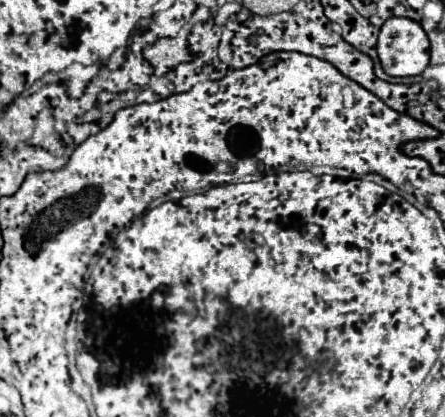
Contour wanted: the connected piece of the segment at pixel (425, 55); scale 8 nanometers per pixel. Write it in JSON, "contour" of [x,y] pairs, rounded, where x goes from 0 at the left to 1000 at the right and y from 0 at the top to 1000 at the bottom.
{"contour":[[[874,43],[847,91],[847,129],[874,182],[937,182],[964,158],[964,96],[919,43]]]}

